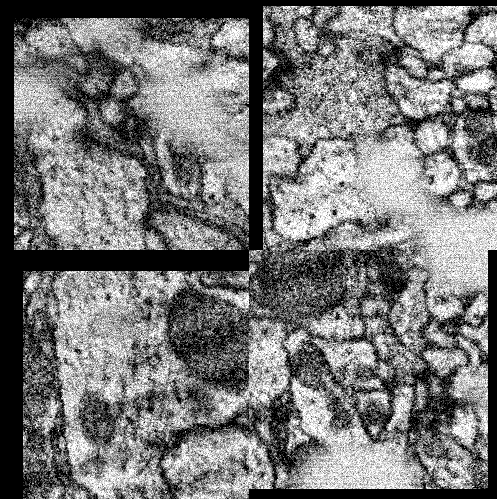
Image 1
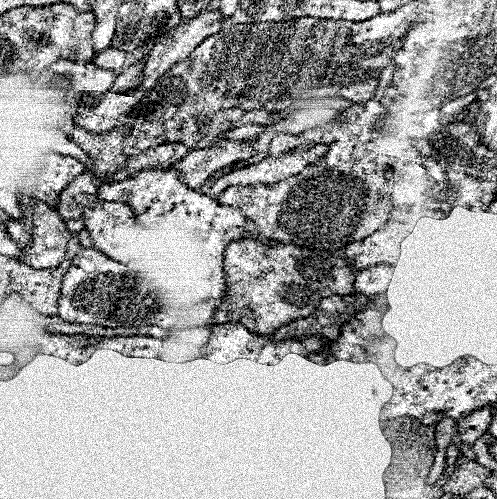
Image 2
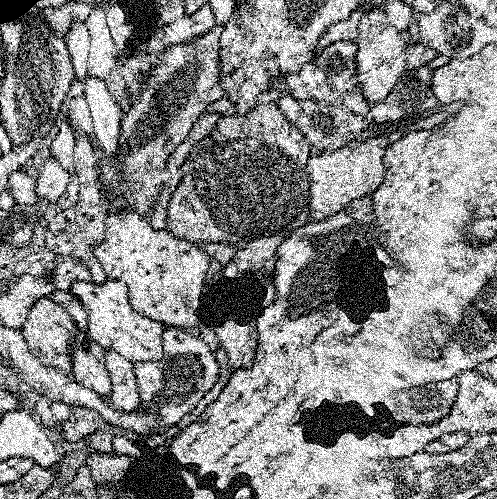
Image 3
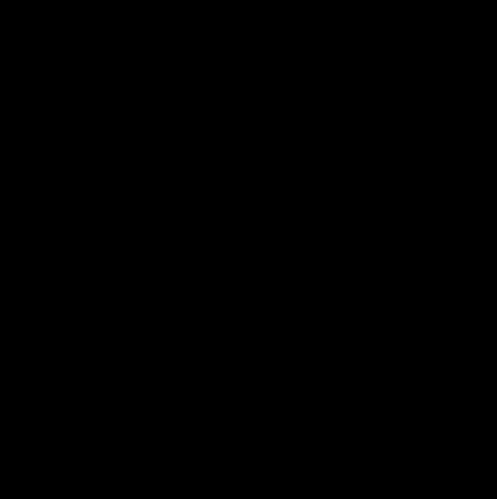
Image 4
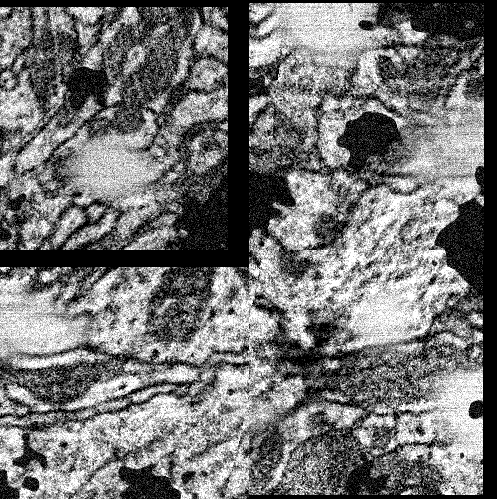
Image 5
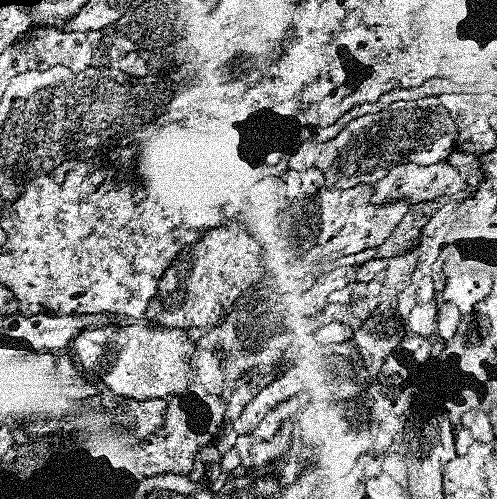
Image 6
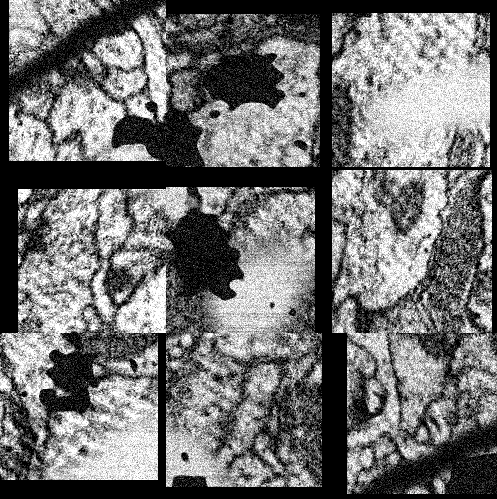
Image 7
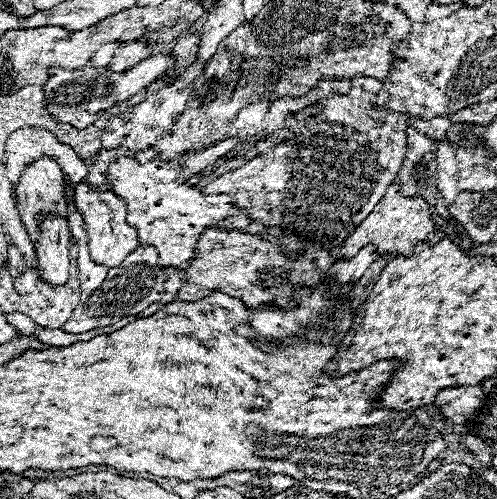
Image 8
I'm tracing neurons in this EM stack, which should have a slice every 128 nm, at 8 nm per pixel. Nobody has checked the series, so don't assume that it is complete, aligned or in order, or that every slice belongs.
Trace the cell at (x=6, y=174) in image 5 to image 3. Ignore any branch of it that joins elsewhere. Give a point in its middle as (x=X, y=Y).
(x=23, y=186)

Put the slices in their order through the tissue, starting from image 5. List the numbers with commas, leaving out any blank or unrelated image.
5, 6, 2, 8, 3, 7, 1

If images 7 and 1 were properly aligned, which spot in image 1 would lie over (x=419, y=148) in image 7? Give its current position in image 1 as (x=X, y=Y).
(x=90, y=328)

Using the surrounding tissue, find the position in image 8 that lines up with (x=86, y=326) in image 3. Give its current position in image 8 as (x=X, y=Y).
(x=85, y=226)

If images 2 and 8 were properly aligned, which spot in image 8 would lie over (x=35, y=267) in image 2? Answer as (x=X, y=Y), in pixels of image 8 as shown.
(x=34, y=286)

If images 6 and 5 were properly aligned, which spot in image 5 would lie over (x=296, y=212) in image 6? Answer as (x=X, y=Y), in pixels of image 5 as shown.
(x=189, y=310)

